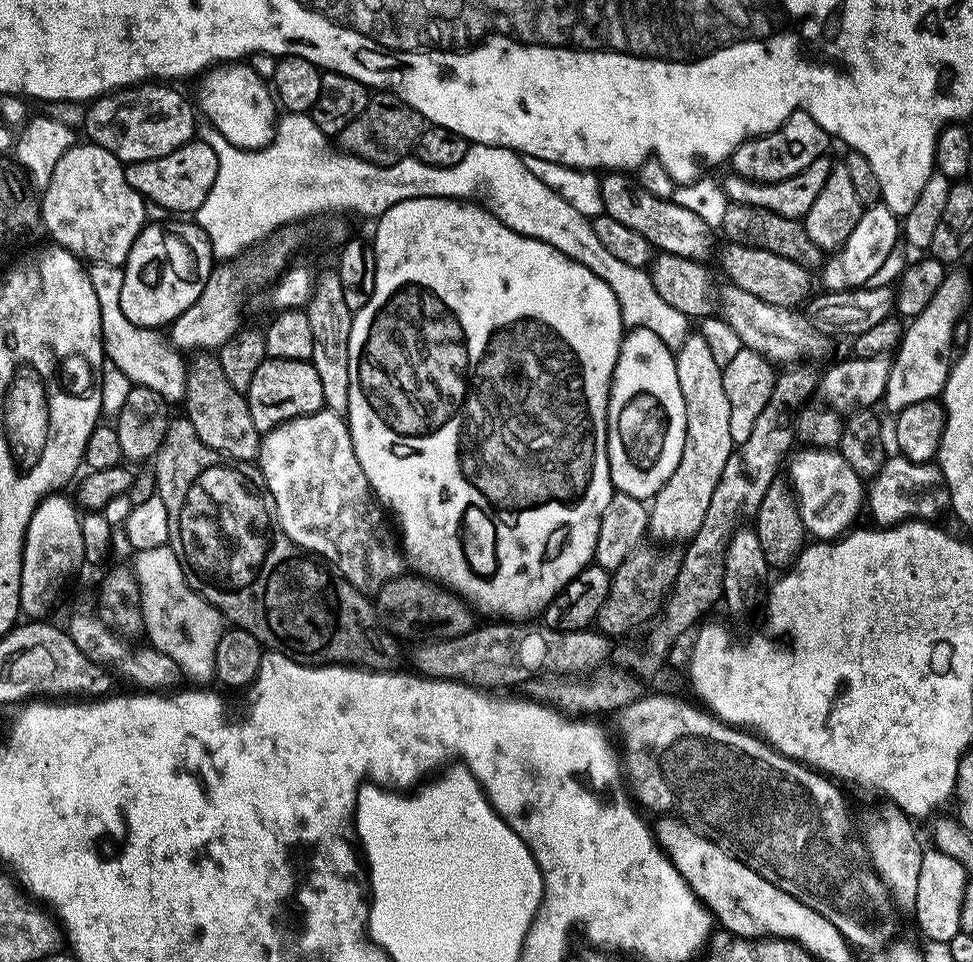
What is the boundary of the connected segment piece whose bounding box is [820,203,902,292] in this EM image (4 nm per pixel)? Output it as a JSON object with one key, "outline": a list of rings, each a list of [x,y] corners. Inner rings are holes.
{"outline":[[[881,203],[865,207],[843,246],[831,255],[832,258],[825,259],[820,270],[824,284],[822,286],[827,291],[834,292],[865,287],[868,279],[882,268],[886,258],[897,249],[901,234],[899,217],[896,217],[888,207]]]}

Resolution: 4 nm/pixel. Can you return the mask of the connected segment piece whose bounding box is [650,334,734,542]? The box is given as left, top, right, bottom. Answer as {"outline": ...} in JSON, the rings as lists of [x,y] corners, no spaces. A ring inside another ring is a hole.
{"outline":[[[689,334],[674,355],[678,386],[682,386],[682,398],[686,402],[686,446],[682,446],[678,470],[670,474],[666,486],[650,501],[650,528],[670,540],[666,542],[687,542],[698,526],[702,526],[706,510],[710,510],[710,498],[714,498],[718,478],[722,478],[722,470],[726,470],[734,445],[730,438],[730,402],[726,398],[726,386],[722,386],[724,369],[714,362],[706,338]]]}

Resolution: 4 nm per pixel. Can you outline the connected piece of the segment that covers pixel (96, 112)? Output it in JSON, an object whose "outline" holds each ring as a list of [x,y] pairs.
{"outline":[[[149,82],[99,96],[87,105],[84,113],[82,131],[88,135],[85,137],[91,143],[110,150],[110,154],[118,157],[123,165],[162,158],[178,150],[197,135],[198,119],[193,101],[191,104],[178,89],[172,87],[176,86]]]}

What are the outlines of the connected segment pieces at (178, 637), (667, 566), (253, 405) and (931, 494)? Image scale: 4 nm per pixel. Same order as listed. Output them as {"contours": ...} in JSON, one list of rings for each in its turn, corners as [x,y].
{"contours":[[[[172,547],[142,550],[136,552],[134,558],[134,569],[141,588],[143,631],[148,634],[147,643],[162,654],[174,658],[185,677],[193,676],[196,682],[211,681],[214,676],[214,650],[226,627],[224,617],[210,601],[203,600],[186,582]]],[[[644,542],[638,545],[626,561],[611,575],[610,592],[597,616],[597,629],[604,635],[615,638],[634,626],[647,623],[659,611],[664,597],[672,587],[681,569],[683,551],[676,546],[662,548]]],[[[265,358],[262,366],[254,373],[246,393],[250,418],[261,432],[271,431],[280,424],[287,423],[299,416],[309,416],[324,408],[322,381],[318,379],[318,370],[311,360],[291,360],[290,358]]],[[[892,454],[885,459],[876,475],[866,484],[866,512],[880,526],[903,524],[905,520],[937,519],[936,514],[949,507],[948,490],[944,487],[944,476],[935,463],[915,464],[905,456]]]]}

